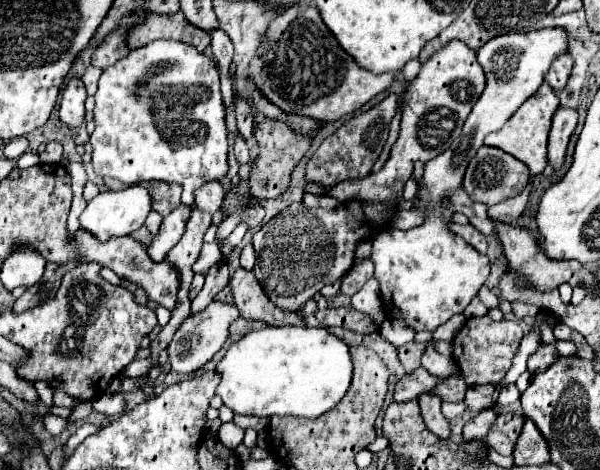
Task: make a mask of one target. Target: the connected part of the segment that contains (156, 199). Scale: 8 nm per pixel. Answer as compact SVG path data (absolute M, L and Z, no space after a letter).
M142 182L142 186L152 196L152 208L166 216L176 206L180 206L180 184L168 184L168 182Z

